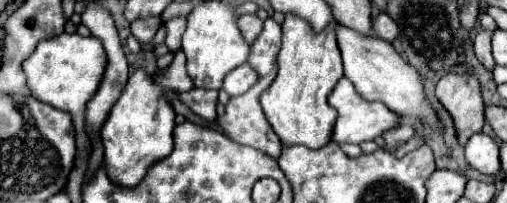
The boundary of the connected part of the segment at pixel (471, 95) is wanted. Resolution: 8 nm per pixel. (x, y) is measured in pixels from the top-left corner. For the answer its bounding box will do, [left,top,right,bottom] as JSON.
[436,74,484,146]

